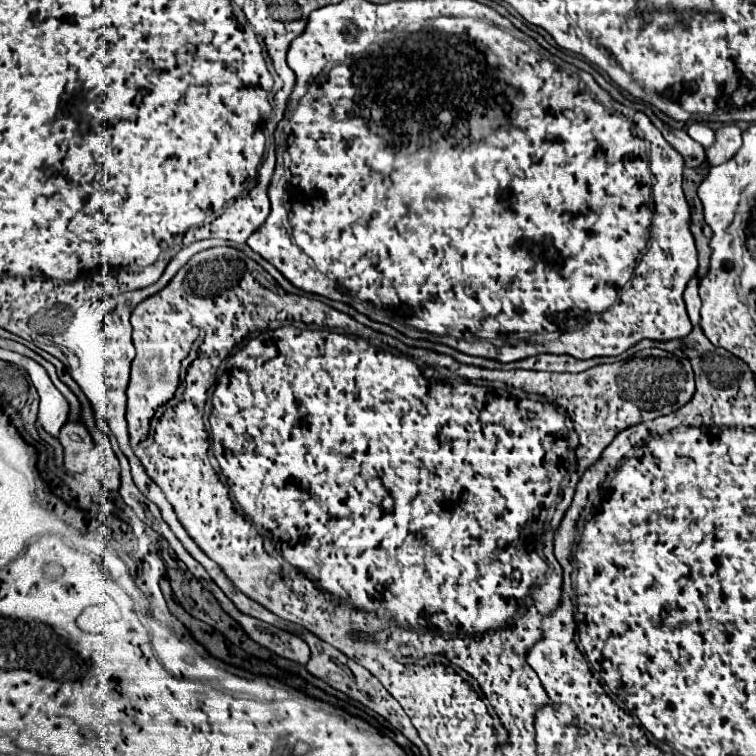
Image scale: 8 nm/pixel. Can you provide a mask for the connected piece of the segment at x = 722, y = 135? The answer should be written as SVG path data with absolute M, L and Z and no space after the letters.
M723 124L715 130L715 144L705 148L705 160L709 166L727 162L741 146L741 130L735 124Z

